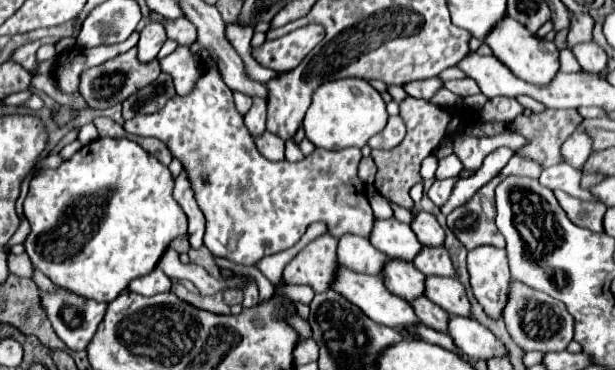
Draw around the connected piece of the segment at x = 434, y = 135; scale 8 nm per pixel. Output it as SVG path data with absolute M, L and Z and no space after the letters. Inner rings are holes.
M407 96L405 100L401 100L399 108L401 108L401 118L407 120L407 128L409 128L407 136L393 150L373 150L371 158L377 164L375 186L377 186L379 194L383 194L387 200L391 200L397 206L413 210L413 200L409 196L409 190L411 190L413 184L421 182L421 176L419 176L421 162L445 138L445 128L447 128L447 122L449 122L449 118L451 118L453 112L445 110L445 108L437 108L431 102L421 100L421 98L413 98L413 96Z

